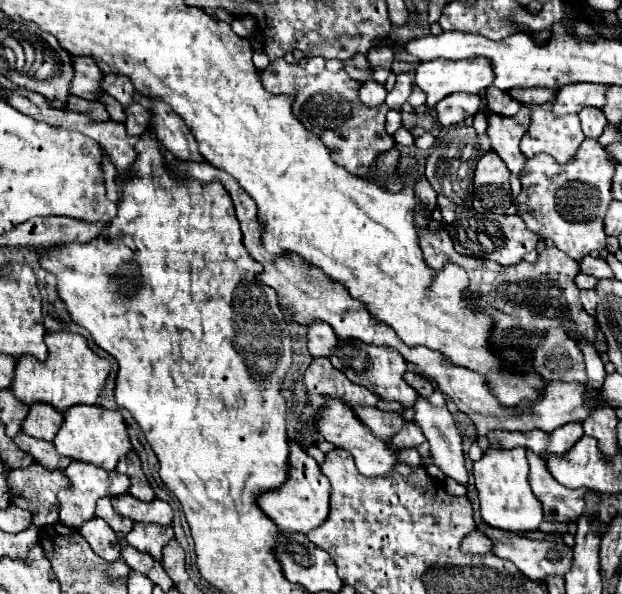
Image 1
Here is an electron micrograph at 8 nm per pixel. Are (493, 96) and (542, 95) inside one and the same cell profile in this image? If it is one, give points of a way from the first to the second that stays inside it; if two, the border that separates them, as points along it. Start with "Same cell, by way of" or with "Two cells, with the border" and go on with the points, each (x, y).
Two cells, with the border (508, 92), (514, 99), (516, 99), (516, 101), (519, 101), (522, 106)

